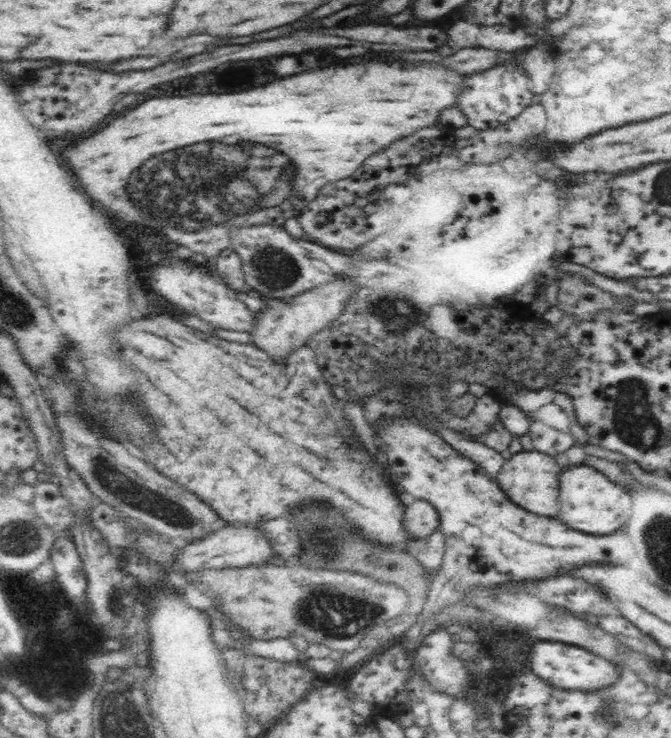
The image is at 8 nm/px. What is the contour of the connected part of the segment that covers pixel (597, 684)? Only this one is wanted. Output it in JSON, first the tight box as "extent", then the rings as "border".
{"extent":[528,642,619,692],"border":[[[538,642],[538,644],[532,646],[532,650],[528,650],[528,654],[530,654],[530,662],[532,662],[534,674],[538,674],[540,678],[544,678],[550,684],[554,684],[558,688],[564,688],[564,690],[592,692],[592,690],[600,690],[600,688],[610,686],[619,677],[619,668],[616,668],[614,663],[585,648],[568,646],[564,642]]]}

